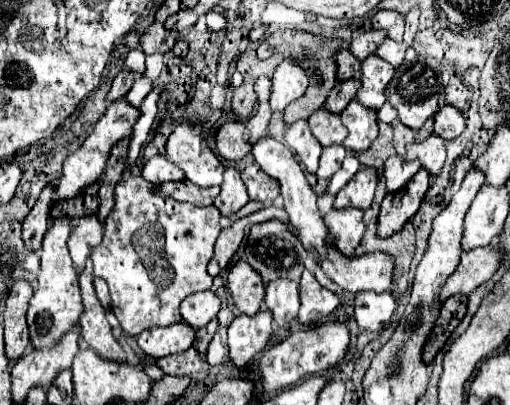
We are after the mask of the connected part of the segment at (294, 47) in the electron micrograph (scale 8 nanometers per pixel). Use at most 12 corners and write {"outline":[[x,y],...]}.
{"outline":[[285,29],[257,49],[261,59],[293,57],[309,87],[285,109],[291,125],[323,107],[337,83],[335,53],[341,41]]}

